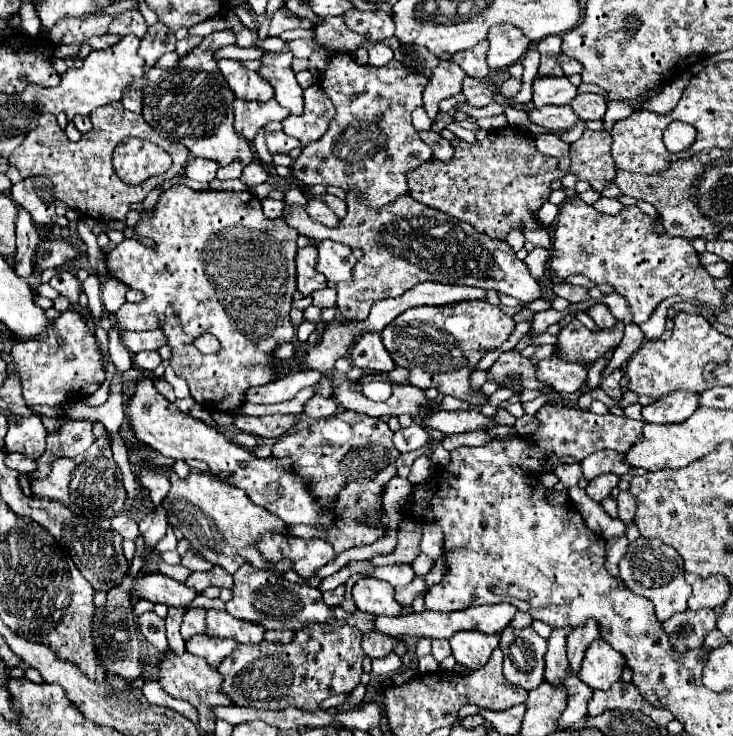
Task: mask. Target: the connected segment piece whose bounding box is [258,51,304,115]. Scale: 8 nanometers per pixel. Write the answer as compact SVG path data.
M282 51L282 53L266 53L262 57L262 67L258 73L274 87L276 95L274 99L290 109L290 113L300 115L304 111L304 97L302 97L302 87L296 83L294 71L290 69L292 63L292 53Z

